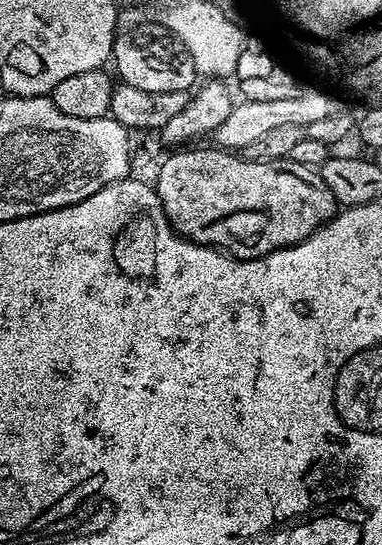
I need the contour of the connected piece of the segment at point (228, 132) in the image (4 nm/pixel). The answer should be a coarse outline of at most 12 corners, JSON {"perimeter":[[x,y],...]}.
{"perimeter":[[314,88],[292,100],[239,101],[213,145],[245,152],[272,128],[305,131],[347,113]]}

